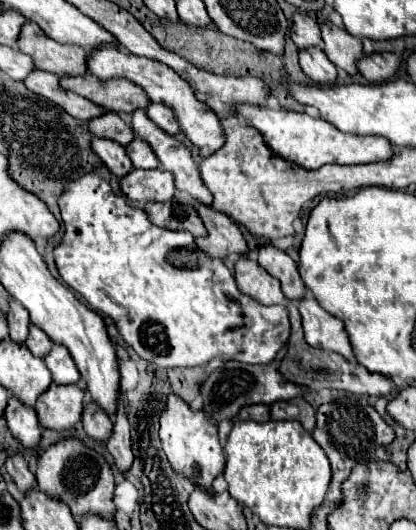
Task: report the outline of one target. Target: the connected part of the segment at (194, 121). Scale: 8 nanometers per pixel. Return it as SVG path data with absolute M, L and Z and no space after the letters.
M111 43L111 45L103 45L103 47L95 47L89 55L87 55L87 71L95 77L99 77L99 81L107 81L113 77L123 77L129 79L131 83L139 85L151 103L163 103L167 107L173 109L181 131L185 133L185 137L199 147L201 151L213 153L215 149L219 149L223 145L223 127L221 121L217 119L217 115L205 105L201 103L191 85L187 81L183 81L175 71L171 71L167 65L159 63L159 61L151 61L145 57L137 57L131 55L125 47L121 47L119 43Z

